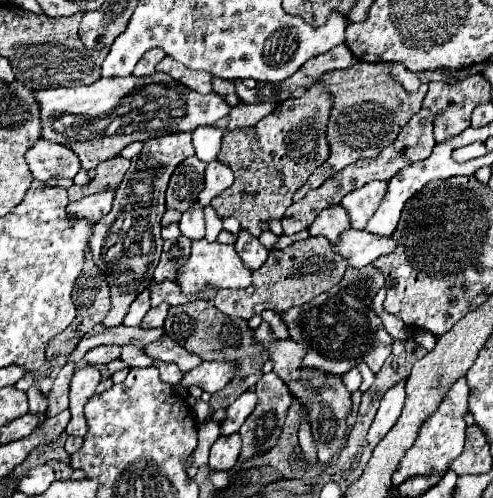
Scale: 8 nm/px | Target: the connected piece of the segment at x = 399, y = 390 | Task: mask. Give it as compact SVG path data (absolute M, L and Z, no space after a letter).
M397 382L381 398L381 406L377 410L377 416L371 424L371 428L369 428L367 442L371 444L371 448L375 448L375 444L395 426L395 422L401 414L403 402L405 402L405 382L401 382L401 384Z

